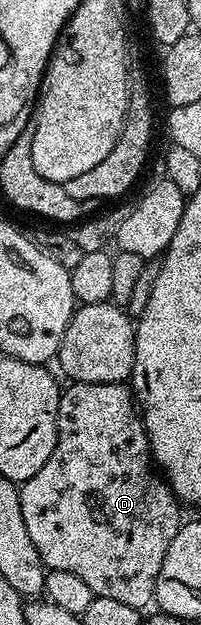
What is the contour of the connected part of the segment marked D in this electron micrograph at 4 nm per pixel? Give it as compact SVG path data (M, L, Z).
M72 382L70 385L62 388L59 397L59 416L57 417L57 441L53 453L49 457L49 461L45 461L45 465L41 465L41 469L33 477L29 477L29 481L25 481L19 488L21 493L21 513L25 516L25 526L29 528L29 537L33 541L33 545L37 549L37 553L41 557L44 567L52 571L64 571L65 573L73 573L76 577L81 577L81 581L85 581L85 585L89 585L89 589L93 589L93 593L101 597L113 597L113 601L122 601L125 605L133 605L134 607L146 608L146 603L150 604L155 597L155 582L157 581L157 573L161 573L161 561L165 561L165 553L169 553L169 545L173 541L173 537L181 526L181 518L179 519L179 510L181 504L175 497L174 491L171 490L166 478L153 466L151 458L151 446L147 440L147 431L143 428L143 416L137 406L137 400L127 383L77 383Z

